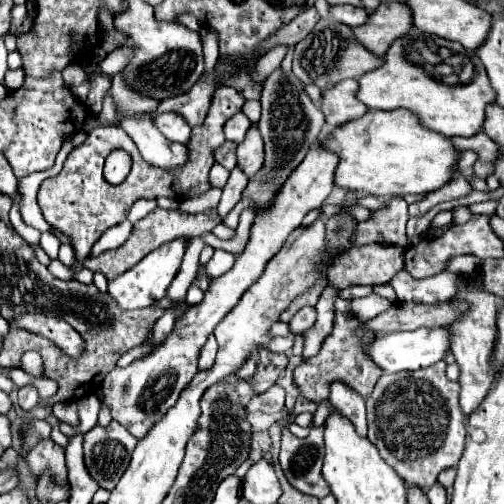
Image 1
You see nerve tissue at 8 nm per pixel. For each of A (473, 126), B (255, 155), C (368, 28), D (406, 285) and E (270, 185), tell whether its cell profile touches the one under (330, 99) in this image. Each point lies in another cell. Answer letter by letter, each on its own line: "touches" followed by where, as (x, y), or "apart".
A: touches (357, 97)
B: apart
C: apart
D: apart
E: touches (323, 116)

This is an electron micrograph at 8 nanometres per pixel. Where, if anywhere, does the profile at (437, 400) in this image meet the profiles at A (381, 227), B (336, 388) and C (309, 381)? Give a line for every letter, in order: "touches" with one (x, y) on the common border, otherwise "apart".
A: apart
B: touches (365, 416)
C: touches (374, 385)

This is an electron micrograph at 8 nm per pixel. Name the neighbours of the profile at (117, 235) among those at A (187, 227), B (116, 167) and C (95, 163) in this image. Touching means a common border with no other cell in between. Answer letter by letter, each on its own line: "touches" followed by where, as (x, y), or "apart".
A: touches (116, 248)
B: apart
C: touches (102, 234)

